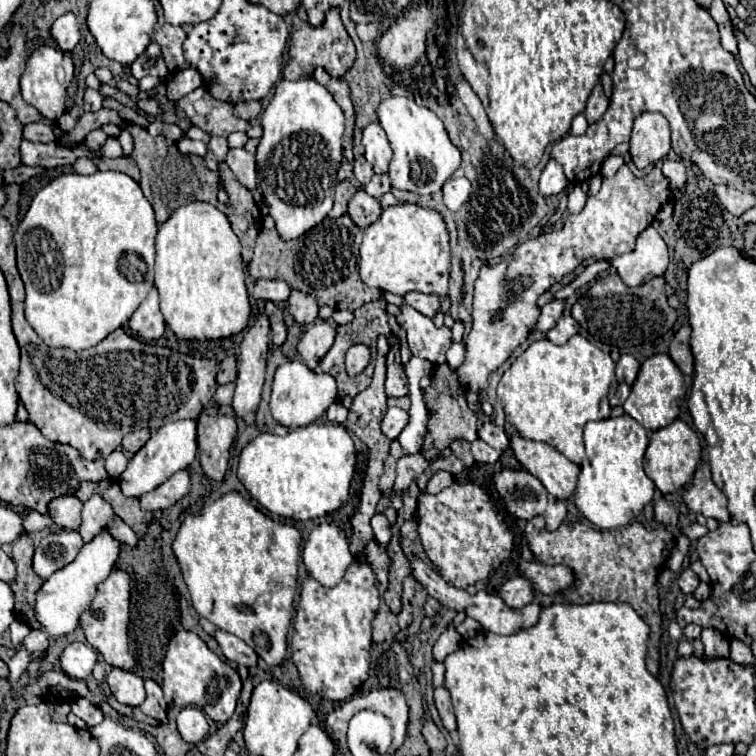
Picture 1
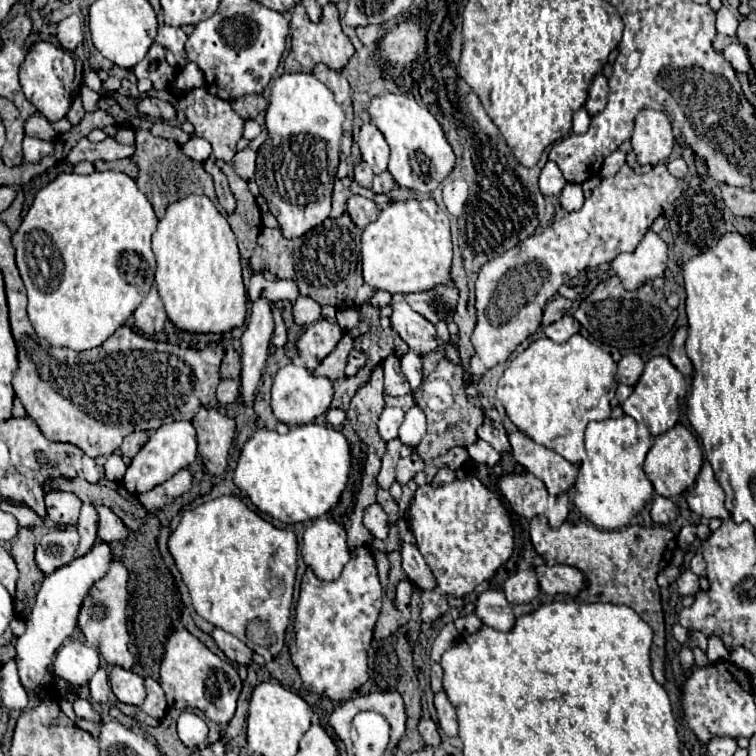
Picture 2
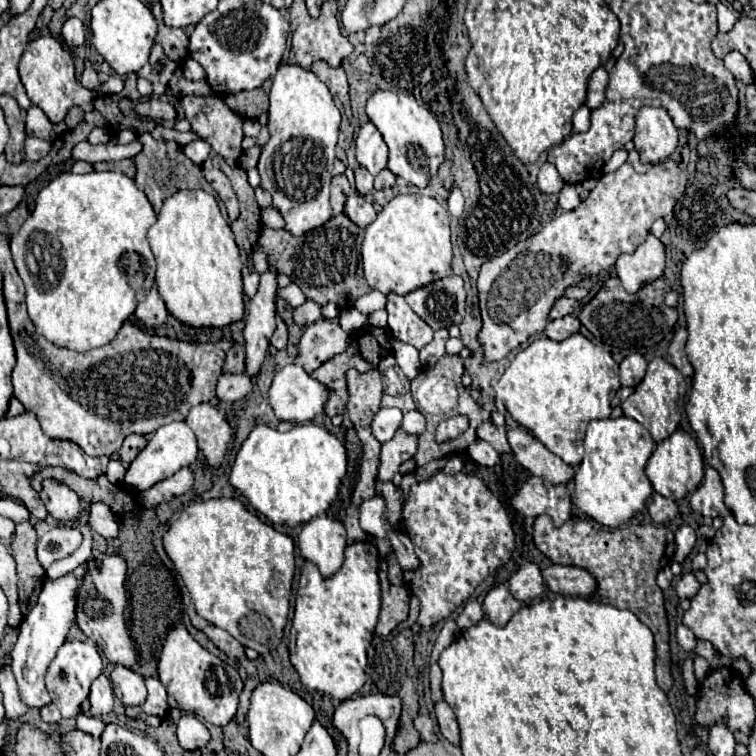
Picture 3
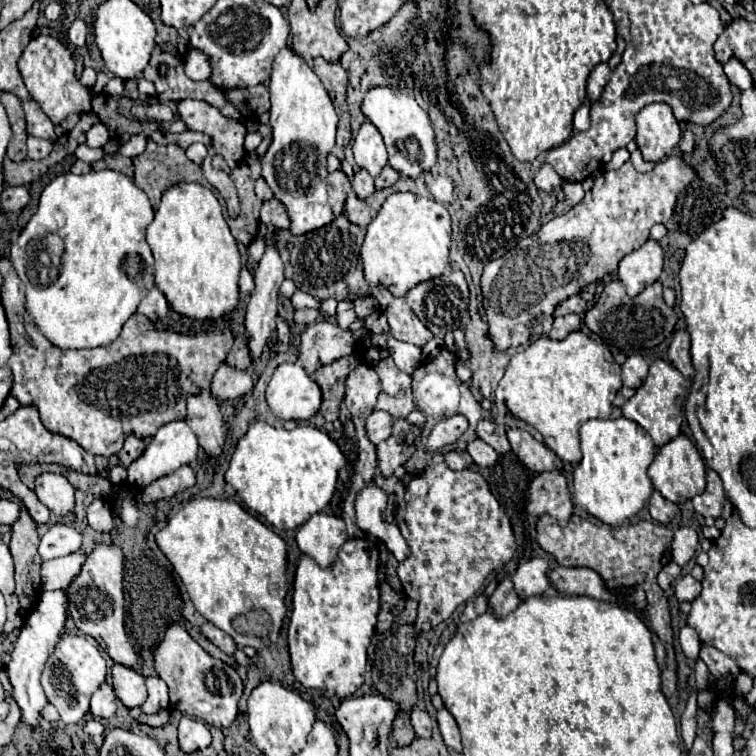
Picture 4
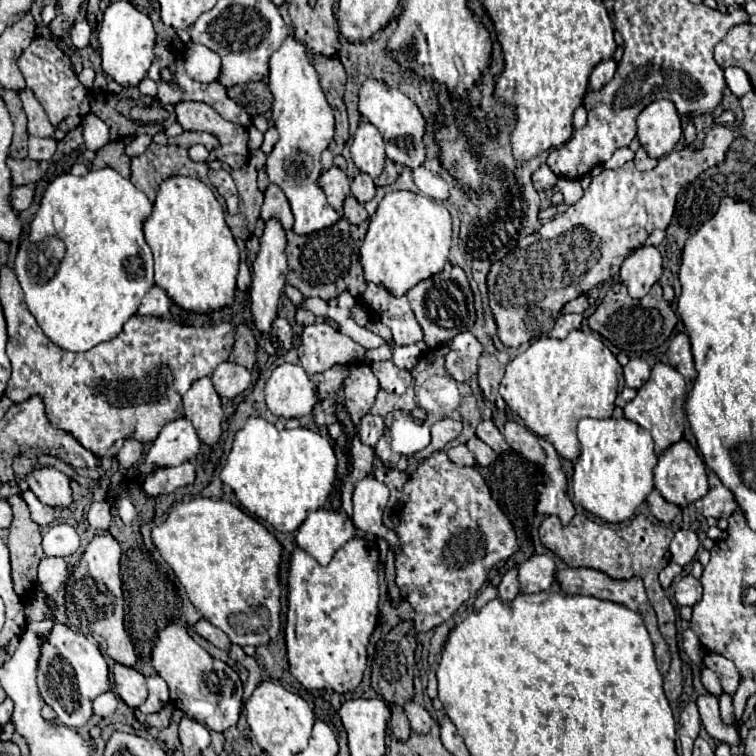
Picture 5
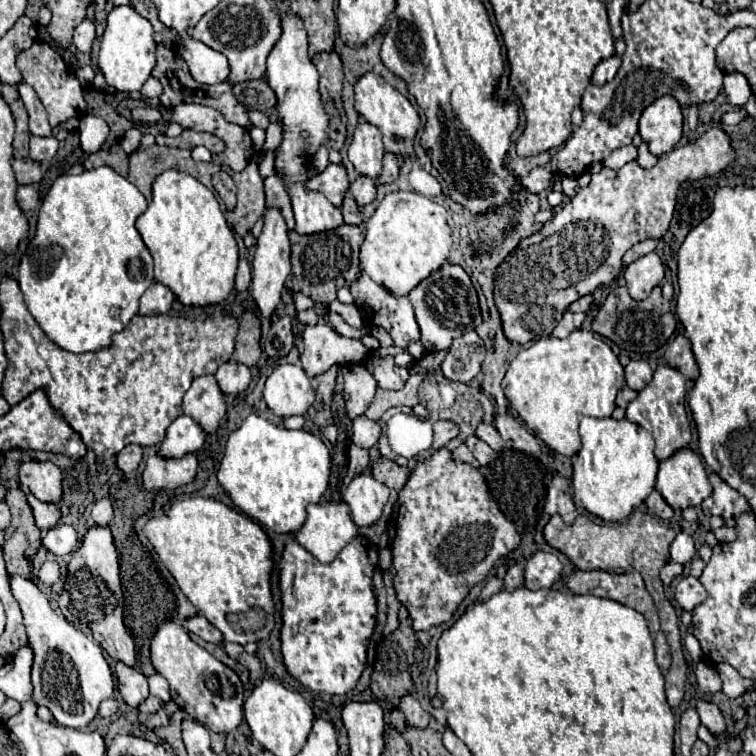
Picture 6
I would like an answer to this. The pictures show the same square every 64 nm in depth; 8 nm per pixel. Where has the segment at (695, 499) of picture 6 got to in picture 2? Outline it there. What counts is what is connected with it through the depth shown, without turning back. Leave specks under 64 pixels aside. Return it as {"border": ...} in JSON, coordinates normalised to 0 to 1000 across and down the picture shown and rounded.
{"border":[[[894,561],[884,571],[865,579],[865,587],[862,587],[862,593],[854,603],[854,611],[852,611],[852,624],[854,624],[857,635],[862,638],[865,648],[873,656],[886,659],[886,656],[902,653],[918,643],[926,616],[929,616],[929,593],[926,593],[921,577],[907,563]]]}

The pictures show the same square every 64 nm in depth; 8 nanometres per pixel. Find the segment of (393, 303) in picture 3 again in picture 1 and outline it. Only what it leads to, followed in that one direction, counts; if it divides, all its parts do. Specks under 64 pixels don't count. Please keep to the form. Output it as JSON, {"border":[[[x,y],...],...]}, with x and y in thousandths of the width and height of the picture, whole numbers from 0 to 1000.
{"border":[[[540,402],[532,405],[532,415],[526,418],[529,431],[537,434],[540,458],[548,471],[569,476],[574,484],[590,479],[590,463],[598,458],[598,437],[595,434],[577,434],[574,426],[556,415],[553,410],[542,407]]]}

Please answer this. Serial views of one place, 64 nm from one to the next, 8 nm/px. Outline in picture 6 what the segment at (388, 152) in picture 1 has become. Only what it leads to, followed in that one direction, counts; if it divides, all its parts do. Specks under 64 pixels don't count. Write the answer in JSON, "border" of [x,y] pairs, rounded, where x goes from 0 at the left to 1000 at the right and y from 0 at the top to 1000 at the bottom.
{"border":[[[476,159],[468,172],[468,183],[460,193],[463,214],[476,230],[487,235],[500,235],[505,228],[505,206],[508,206],[508,193],[503,172],[489,161]]]}

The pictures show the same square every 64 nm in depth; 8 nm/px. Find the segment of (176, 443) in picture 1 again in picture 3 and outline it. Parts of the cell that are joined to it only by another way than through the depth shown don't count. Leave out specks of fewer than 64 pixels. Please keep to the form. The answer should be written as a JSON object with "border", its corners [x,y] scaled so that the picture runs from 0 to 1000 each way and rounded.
{"border":[[[228,558],[228,561],[212,563],[201,574],[193,593],[180,603],[180,608],[167,622],[164,638],[180,648],[196,648],[196,646],[201,646],[201,640],[220,635],[222,630],[228,630],[230,624],[235,624],[243,616],[251,616],[259,608],[259,603],[262,603],[259,577],[257,577],[254,566],[249,566],[246,558]]]}

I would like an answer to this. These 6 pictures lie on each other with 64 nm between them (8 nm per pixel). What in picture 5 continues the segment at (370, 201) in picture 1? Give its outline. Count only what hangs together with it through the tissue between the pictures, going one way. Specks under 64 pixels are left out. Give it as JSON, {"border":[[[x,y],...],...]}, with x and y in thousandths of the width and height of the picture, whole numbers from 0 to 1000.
{"border":[[[463,257],[455,267],[455,288],[463,294],[463,296],[479,296],[487,291],[487,280],[484,275]]]}

